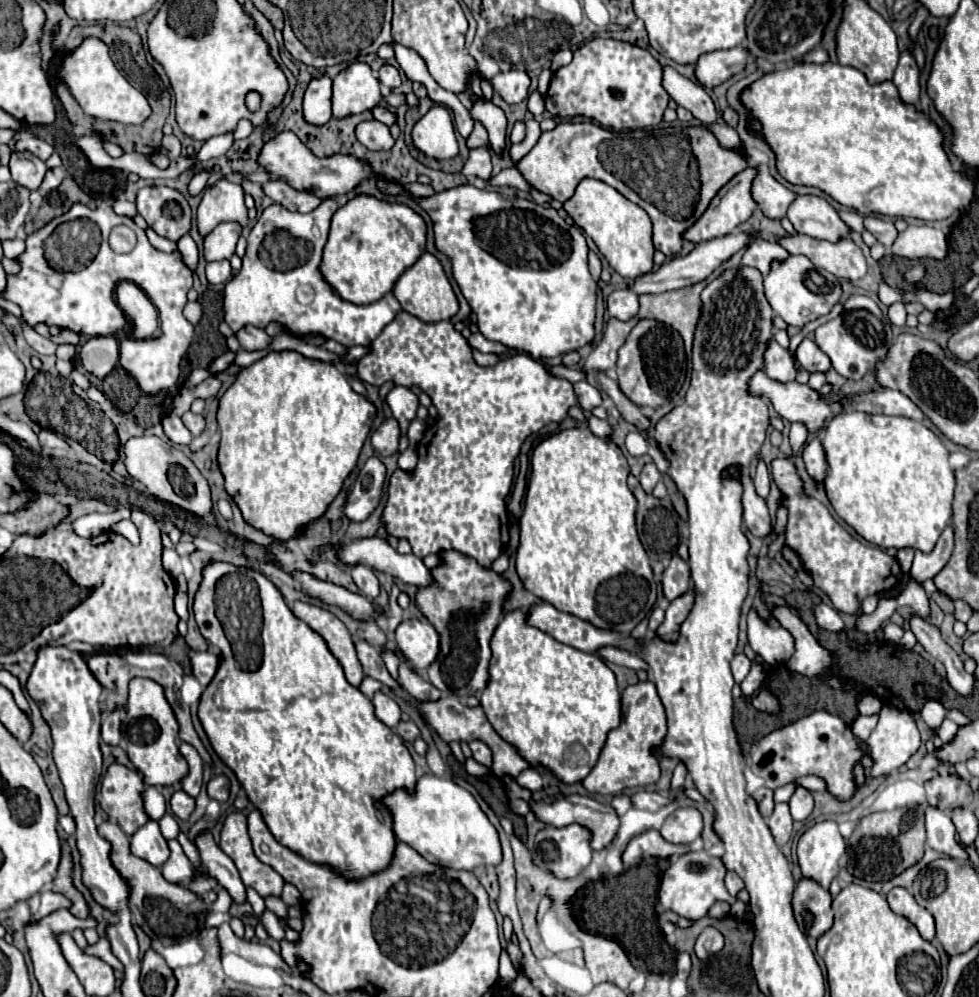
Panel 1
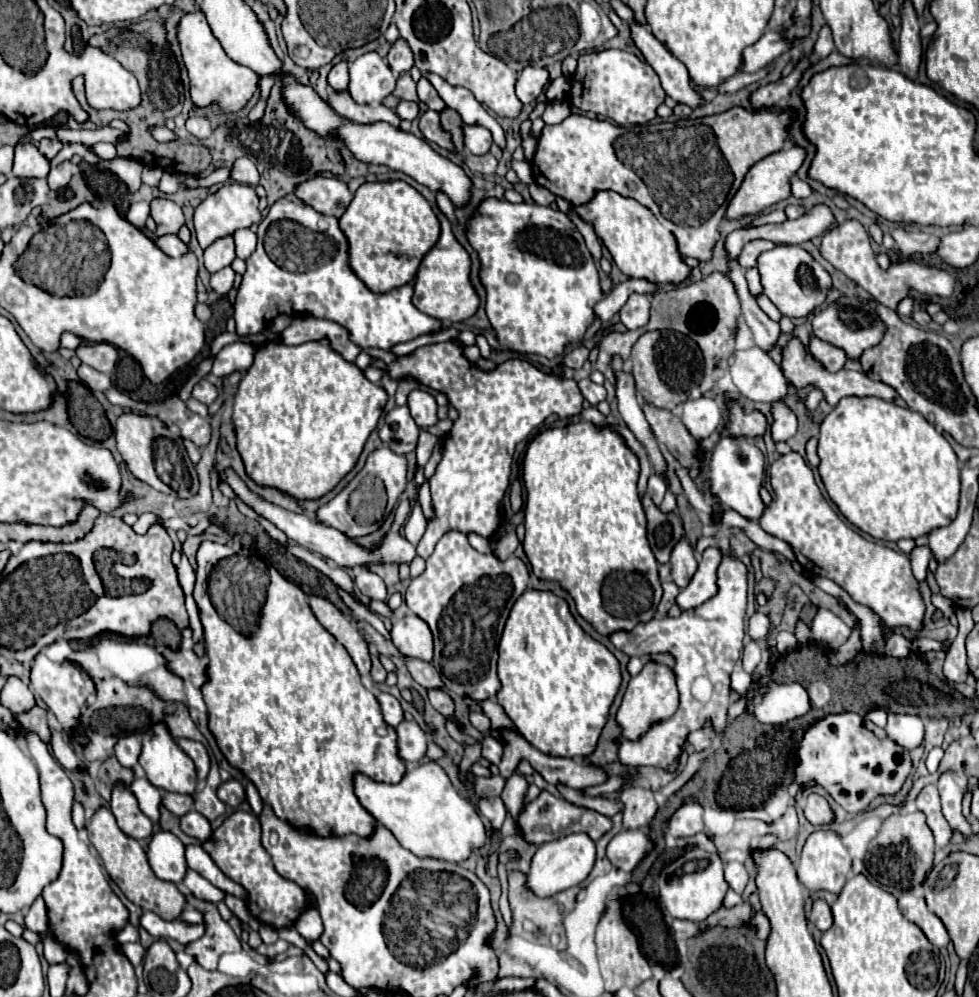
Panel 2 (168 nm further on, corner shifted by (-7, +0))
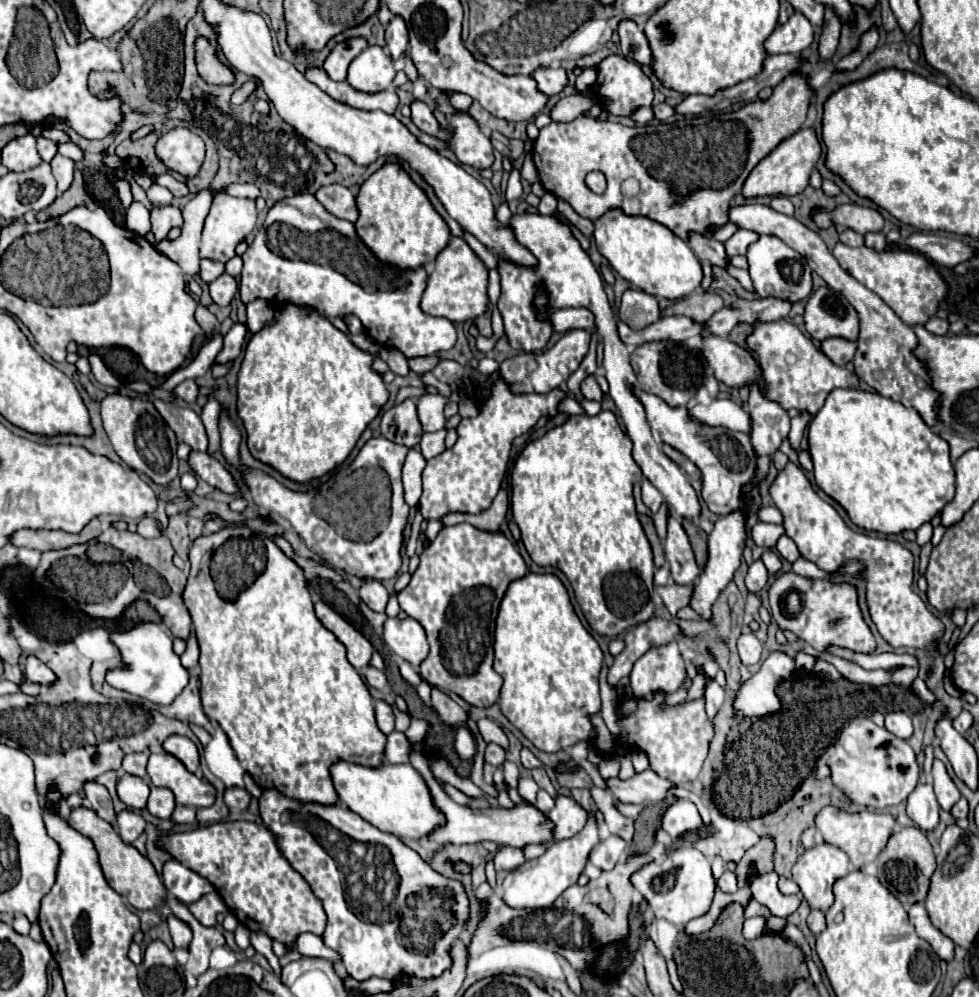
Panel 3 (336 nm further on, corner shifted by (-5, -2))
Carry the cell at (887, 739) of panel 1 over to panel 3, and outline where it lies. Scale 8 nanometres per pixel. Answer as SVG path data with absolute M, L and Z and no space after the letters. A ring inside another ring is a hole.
M888 713L886 715L886 729L900 739L908 739L914 733L912 719L906 713Z

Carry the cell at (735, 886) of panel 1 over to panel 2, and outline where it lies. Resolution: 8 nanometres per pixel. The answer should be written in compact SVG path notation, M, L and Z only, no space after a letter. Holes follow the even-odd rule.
M730 861L726 867L724 867L724 879L726 883L730 885L730 889L734 889L738 895L744 891L746 883L748 883L748 873L744 869L742 863L738 861Z

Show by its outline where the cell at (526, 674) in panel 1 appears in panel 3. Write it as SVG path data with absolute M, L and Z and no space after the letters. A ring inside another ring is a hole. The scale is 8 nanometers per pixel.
M528 573L508 587L494 633L494 669L504 679L500 709L536 749L558 753L588 737L592 731L592 715L600 713L598 675L602 663L604 653L600 645L576 617L568 593L558 577Z

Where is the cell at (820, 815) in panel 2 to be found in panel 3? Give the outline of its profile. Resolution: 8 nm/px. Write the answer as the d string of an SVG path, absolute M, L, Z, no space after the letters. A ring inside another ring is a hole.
M828 805L828 807L822 807L816 813L814 827L822 833L822 837L828 843L832 843L832 845L840 847L842 851L846 851L846 855L850 857L850 863L860 869L862 865L874 861L878 857L880 849L884 849L884 845L886 845L886 841L892 833L892 827L894 827L894 817L886 815L886 813L874 813L874 811L868 811L868 809L850 815L842 809L838 809L838 807Z

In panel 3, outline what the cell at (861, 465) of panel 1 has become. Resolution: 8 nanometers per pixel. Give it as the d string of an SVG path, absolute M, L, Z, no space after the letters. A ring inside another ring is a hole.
M834 389L824 407L810 421L808 449L814 461L816 485L842 505L852 523L864 531L882 535L918 531L920 525L930 523L952 501L956 491L948 443L932 433L916 409L894 403L878 393Z

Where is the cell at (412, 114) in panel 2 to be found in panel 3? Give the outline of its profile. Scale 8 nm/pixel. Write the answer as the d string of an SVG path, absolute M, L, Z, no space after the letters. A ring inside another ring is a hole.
M414 101L410 105L410 109L412 109L412 123L420 131L424 131L428 135L434 135L438 139L450 139L450 131L448 129L440 129L436 117L432 115L432 109L424 101Z

